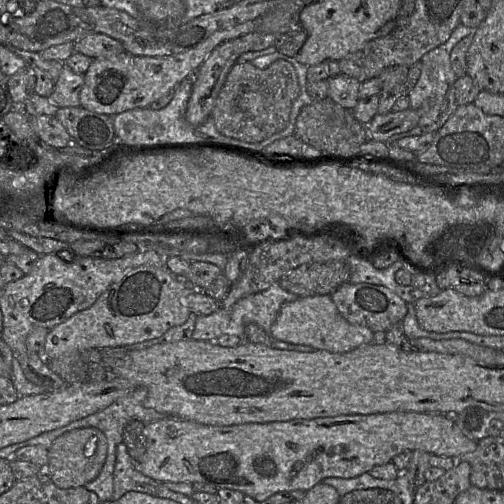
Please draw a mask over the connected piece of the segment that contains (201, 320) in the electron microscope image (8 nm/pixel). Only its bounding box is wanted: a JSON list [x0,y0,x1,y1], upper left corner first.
[192,282,299,341]

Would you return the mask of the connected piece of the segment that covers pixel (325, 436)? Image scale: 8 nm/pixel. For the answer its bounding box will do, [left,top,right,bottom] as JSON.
[137,412,477,502]

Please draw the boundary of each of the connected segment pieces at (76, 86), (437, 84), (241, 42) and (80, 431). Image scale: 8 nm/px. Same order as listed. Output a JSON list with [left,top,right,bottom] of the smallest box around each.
[[48,65,84,108],[385,24,475,147],[186,32,280,127],[45,428,107,489]]

